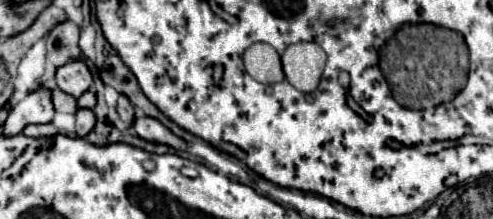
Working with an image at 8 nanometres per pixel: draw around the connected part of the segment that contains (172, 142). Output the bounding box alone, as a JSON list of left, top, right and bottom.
[134,116,186,152]

